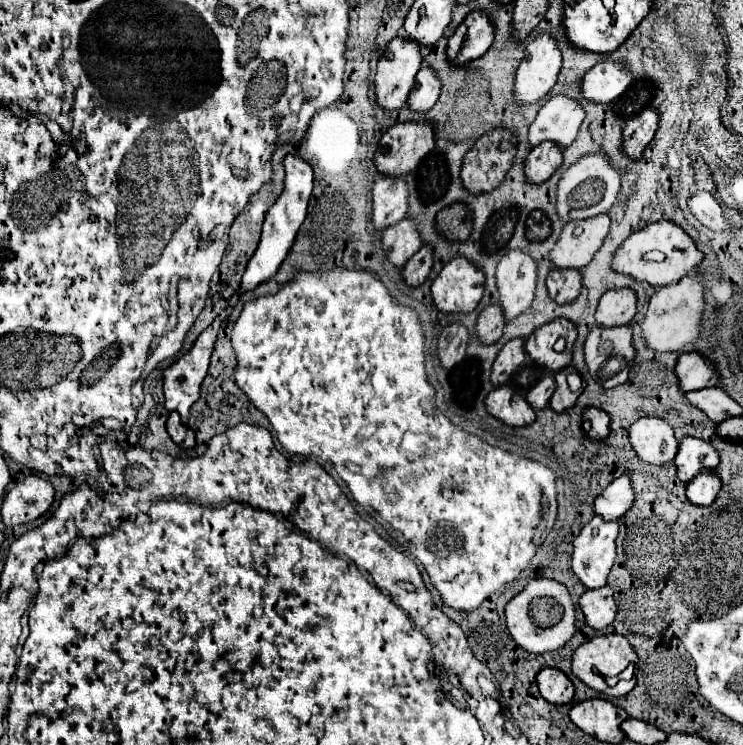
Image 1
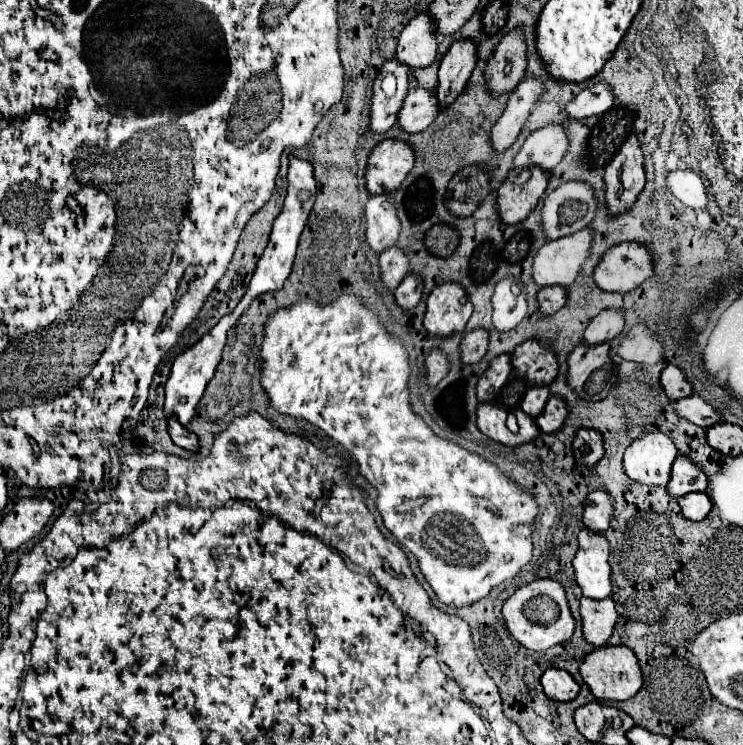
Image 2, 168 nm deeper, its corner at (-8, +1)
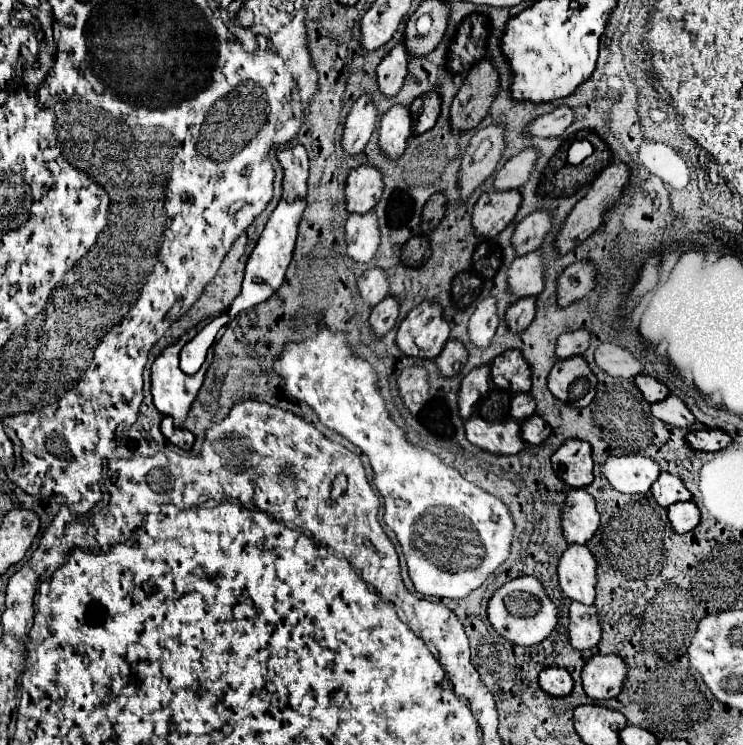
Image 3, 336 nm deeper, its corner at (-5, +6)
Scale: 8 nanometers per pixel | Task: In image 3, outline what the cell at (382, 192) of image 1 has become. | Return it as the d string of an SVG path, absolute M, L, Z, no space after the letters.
M373 209L363 215L353 213L349 217L345 225L345 243L347 255L359 263L367 263L375 257L381 243L381 231Z

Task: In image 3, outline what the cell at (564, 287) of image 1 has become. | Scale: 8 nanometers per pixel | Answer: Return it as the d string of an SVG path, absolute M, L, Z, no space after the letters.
M521 297L509 307L505 319L513 331L521 331L533 321L537 313L535 309L537 309L537 297Z

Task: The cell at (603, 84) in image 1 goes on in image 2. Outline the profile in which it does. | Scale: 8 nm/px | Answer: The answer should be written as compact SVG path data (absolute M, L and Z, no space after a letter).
M598 82L598 84L592 84L590 88L582 90L566 106L566 114L570 120L584 120L584 118L590 118L596 114L604 114L612 104L614 104L614 96L612 96L608 84Z

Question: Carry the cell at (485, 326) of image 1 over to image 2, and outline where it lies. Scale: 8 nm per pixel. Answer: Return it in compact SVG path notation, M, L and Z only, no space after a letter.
M476 328L468 332L460 342L460 360L462 364L478 364L488 350L488 332Z

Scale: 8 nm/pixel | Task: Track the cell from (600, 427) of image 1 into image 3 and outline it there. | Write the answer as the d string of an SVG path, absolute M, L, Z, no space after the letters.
M581 439L565 441L551 457L555 473L571 487L585 487L593 481L591 445Z

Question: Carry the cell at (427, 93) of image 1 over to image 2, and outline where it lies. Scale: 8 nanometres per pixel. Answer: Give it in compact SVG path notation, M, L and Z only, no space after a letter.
M416 88L416 90L410 90L408 96L404 98L404 104L398 116L398 126L408 134L422 132L432 124L436 116L438 116L438 100L434 92Z

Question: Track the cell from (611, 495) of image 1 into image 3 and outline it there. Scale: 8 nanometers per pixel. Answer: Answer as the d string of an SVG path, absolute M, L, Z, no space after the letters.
M571 489L563 507L563 533L567 543L587 543L599 529L599 511L587 489Z

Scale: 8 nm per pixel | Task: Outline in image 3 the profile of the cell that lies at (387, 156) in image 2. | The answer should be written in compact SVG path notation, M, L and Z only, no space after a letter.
M363 163L357 169L349 173L349 183L347 183L347 209L351 213L365 213L375 207L375 203L383 195L383 173L369 165Z

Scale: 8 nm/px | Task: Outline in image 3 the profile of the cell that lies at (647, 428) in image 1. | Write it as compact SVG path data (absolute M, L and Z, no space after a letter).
M611 455L603 465L603 475L621 493L645 493L661 473L659 461L649 455Z

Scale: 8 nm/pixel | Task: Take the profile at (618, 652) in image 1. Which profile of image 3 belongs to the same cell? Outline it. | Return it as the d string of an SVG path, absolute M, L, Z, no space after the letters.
M615 653L593 655L581 671L583 689L591 699L617 697L625 685L627 675L629 675L629 665L623 661L623 657Z

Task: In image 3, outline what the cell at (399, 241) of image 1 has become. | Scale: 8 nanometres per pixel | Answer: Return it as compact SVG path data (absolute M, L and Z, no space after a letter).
M369 267L357 279L357 287L361 291L361 297L369 305L377 305L389 293L389 277L387 277L387 273L381 267Z

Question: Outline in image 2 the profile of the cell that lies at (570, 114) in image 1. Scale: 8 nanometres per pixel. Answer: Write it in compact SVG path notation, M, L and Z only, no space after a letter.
M550 124L532 132L522 150L514 156L514 168L538 166L544 172L550 172L568 150L568 136L562 124Z

